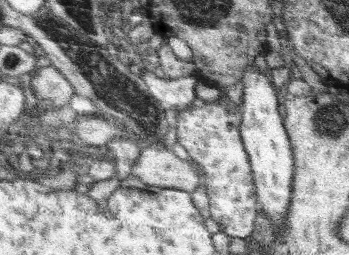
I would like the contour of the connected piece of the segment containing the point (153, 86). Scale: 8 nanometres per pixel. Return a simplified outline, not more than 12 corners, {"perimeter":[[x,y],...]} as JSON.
{"perimeter":[[142,69],[149,94],[164,108],[185,109],[196,98],[194,74],[163,79]]}

